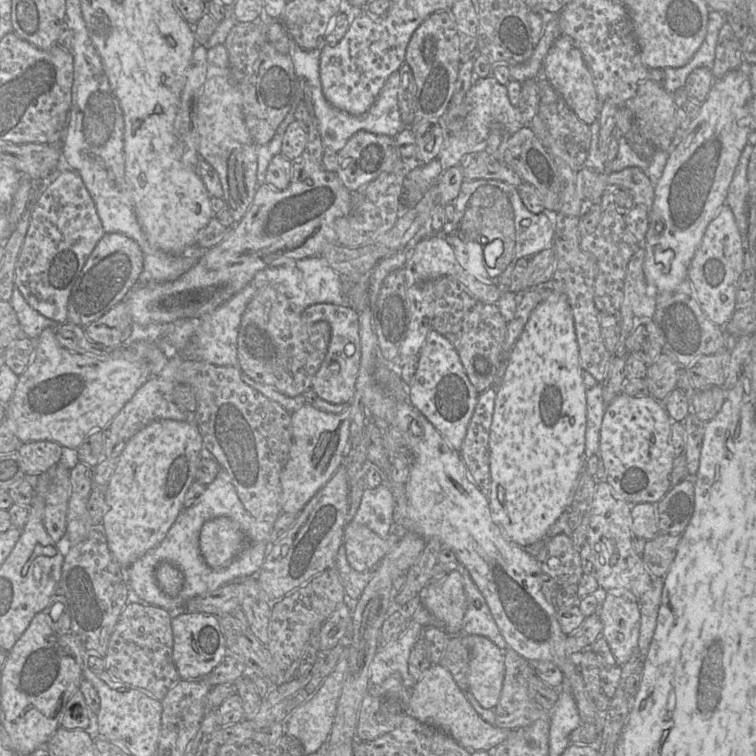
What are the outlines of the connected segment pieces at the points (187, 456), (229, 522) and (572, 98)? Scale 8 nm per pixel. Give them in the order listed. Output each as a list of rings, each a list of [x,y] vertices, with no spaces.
[[[156,420],[127,442],[106,486],[106,509],[101,526],[110,552],[123,570],[166,537],[182,511],[185,495],[195,480],[203,447],[200,430],[193,420]]]
[[[228,517],[211,519],[201,528],[199,548],[211,569],[227,568],[245,546],[245,534],[238,524]]]
[[[559,36],[550,47],[545,59],[544,67],[549,83],[563,98],[576,116],[585,124],[592,124],[600,112],[599,97],[592,75],[587,68],[581,51],[573,41],[566,36]]]

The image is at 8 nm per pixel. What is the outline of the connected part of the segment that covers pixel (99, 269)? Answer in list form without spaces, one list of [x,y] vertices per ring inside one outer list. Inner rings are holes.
[[[105,233],[98,241],[77,278],[67,307],[67,322],[86,327],[102,317],[138,285],[144,256],[139,245],[121,233]]]

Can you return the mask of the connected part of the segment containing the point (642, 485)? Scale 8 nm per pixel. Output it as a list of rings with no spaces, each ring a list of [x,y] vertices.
[[[621,392],[606,406],[597,456],[605,467],[605,481],[626,502],[657,504],[671,488],[669,476],[675,459],[671,426],[663,403],[650,395],[632,397]]]

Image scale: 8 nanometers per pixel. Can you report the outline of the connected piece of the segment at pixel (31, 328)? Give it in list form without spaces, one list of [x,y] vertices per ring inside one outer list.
[[[16,286],[13,289],[13,294],[9,302],[15,310],[23,331],[23,336],[31,340],[37,340],[45,328],[53,327],[56,329],[61,325],[32,308]]]

